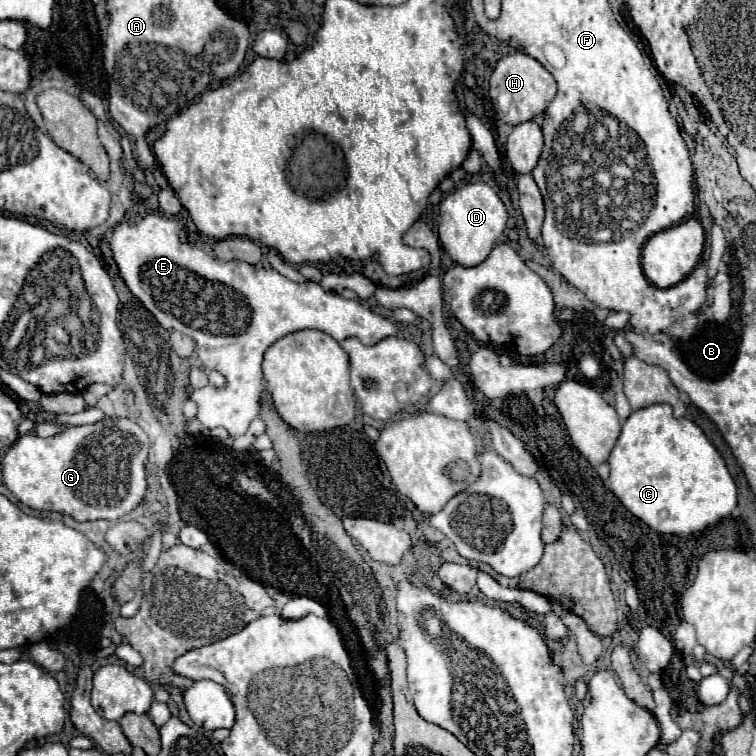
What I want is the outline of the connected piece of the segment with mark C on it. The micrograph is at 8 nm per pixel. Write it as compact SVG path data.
M669 404L633 412L609 456L611 490L651 530L685 537L715 526L737 506L737 486L725 460L688 417L675 418Z

